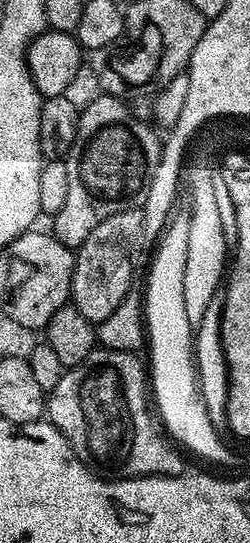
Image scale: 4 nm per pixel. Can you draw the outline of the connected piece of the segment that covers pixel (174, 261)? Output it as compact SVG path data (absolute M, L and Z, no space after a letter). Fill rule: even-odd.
M189 201L175 202L174 209L170 212L170 220L156 242L158 251L155 252L154 263L150 266L150 274L154 279L144 286L144 302L149 307L148 374L152 379L152 398L153 401L154 398L158 401L158 410L162 413L161 425L165 433L179 447L187 446L190 454L207 454L217 459L227 459L227 452L223 450L226 442L223 435L213 430L199 390L195 375L195 335L188 324L188 315L184 312L184 284L181 276L184 264L188 264L189 223ZM150 306L154 307L150 310Z

